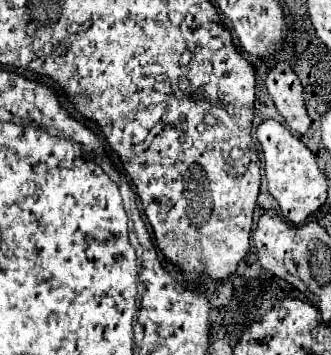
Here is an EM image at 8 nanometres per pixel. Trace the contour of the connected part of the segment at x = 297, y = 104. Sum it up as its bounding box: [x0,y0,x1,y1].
[266,61,312,135]

